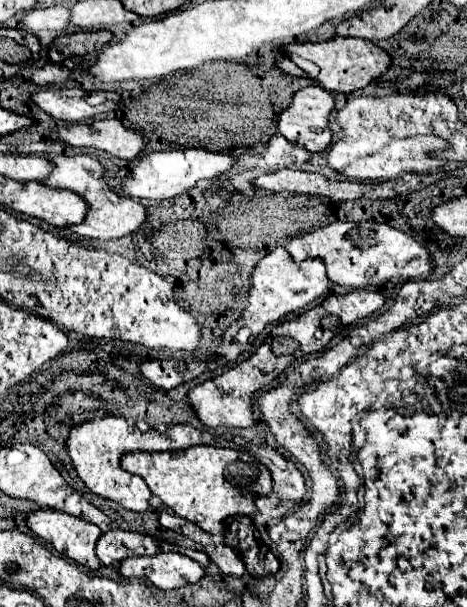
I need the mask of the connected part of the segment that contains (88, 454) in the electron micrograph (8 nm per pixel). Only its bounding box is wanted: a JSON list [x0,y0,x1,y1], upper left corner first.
[65,417,203,511]

